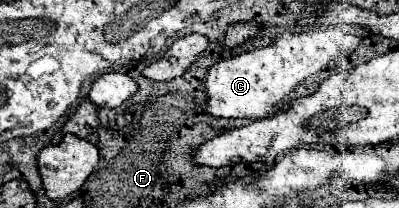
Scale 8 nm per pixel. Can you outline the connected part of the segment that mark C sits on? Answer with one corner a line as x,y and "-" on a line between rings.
318,27
318,29
304,31
304,33
282,33
268,47
260,47
260,49
246,51
232,59
218,61
208,69
208,75
204,79
204,91
206,91
204,113
208,113
210,117
216,117
216,119
220,119
220,117
222,119
246,119
246,117
260,119
260,117
272,115
282,109
290,91
296,85
300,85
304,79
308,79
316,73
324,73
330,59
334,59
338,53
354,51
358,45
360,45
360,39
350,33
344,33
342,27

